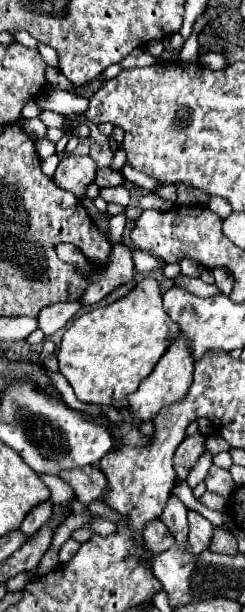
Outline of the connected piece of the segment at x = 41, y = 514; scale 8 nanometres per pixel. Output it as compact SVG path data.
M46 500L44 504L38 504L36 508L32 508L32 512L28 512L28 516L24 518L20 530L26 536L32 536L40 526L44 526L44 520L48 520L50 514L52 514L52 500Z

